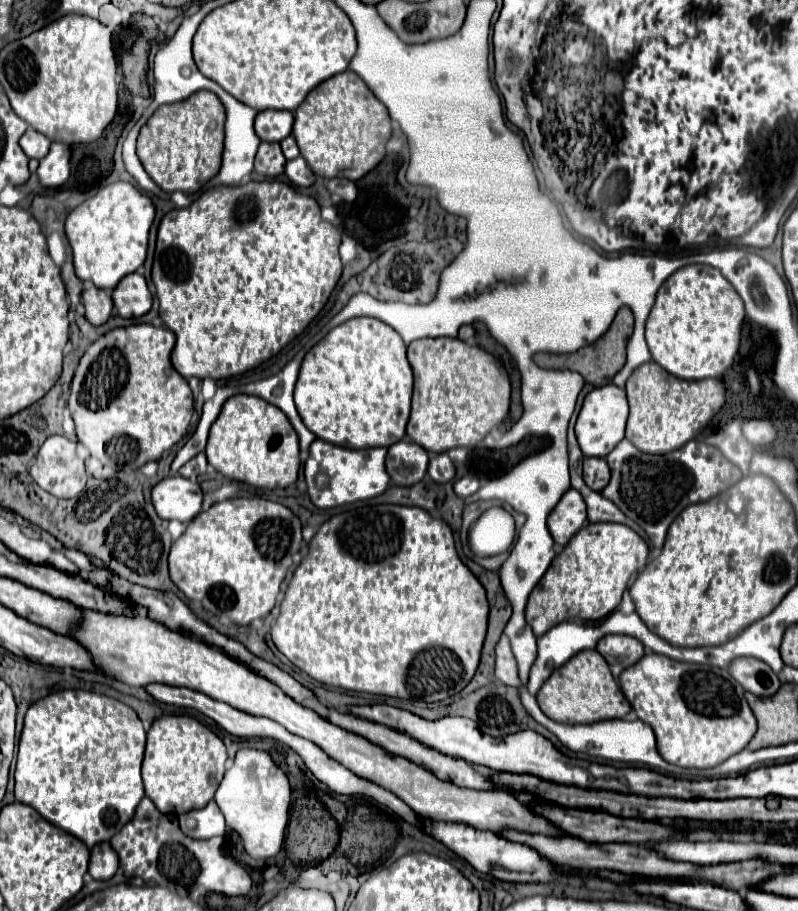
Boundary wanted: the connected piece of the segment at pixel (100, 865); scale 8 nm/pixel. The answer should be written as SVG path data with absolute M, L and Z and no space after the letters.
M100 842L92 848L90 854L90 866L88 872L94 880L108 880L116 874L118 870L118 856L110 842Z

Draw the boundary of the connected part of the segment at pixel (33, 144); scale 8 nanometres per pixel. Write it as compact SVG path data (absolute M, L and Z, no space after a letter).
M28 128L24 136L20 138L20 146L26 152L26 156L36 158L36 160L42 160L50 152L50 144L52 142L44 134L36 132L34 128Z

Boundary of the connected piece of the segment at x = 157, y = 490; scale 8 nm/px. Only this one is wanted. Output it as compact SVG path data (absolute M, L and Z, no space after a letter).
M168 476L152 488L152 504L164 520L190 522L200 512L202 490L188 478Z

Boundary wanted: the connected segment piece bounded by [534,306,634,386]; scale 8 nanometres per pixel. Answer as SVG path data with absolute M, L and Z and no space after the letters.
M622 306L614 318L614 322L610 324L608 332L604 336L600 336L594 344L590 346L584 346L580 348L578 352L572 352L572 354L536 354L534 356L534 362L540 366L540 368L554 368L554 370L572 370L572 372L578 372L588 384L592 386L602 386L602 384L608 384L612 382L614 374L624 366L626 362L626 344L628 344L628 338L632 336L632 324L634 324L634 318L632 318L632 310L628 306Z

